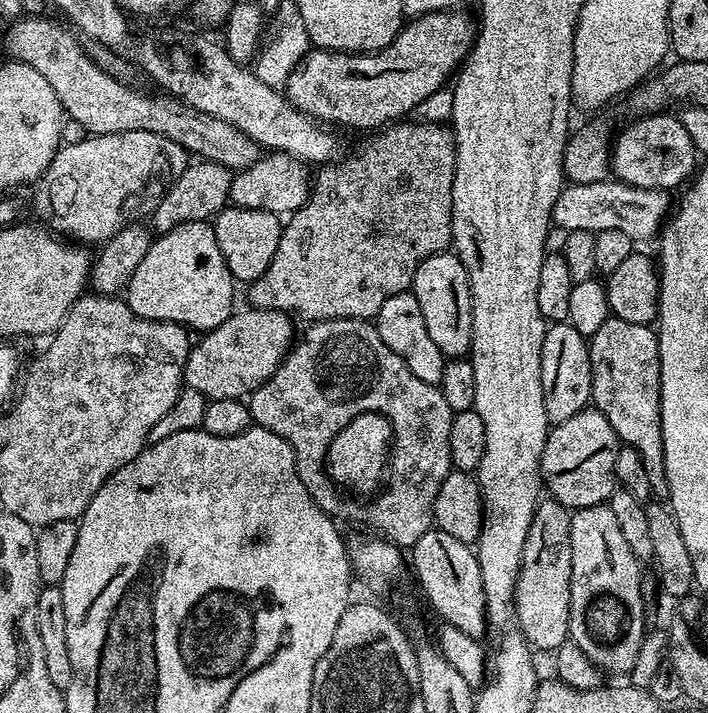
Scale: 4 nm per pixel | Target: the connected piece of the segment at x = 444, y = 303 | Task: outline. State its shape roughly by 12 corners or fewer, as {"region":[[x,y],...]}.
{"region":[[459,256],[418,266],[411,292],[446,358],[472,350],[472,295]]}

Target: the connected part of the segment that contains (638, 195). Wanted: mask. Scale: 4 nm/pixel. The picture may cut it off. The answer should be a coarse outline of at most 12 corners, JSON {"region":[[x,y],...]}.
{"region":[[615,178],[568,184],[552,223],[655,237],[674,204],[663,188]]}

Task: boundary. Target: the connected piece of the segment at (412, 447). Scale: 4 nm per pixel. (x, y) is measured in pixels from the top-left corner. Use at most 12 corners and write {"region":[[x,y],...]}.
{"region":[[317,320],[247,397],[306,485],[363,412],[392,427],[372,505],[319,501],[410,550],[453,471],[439,386],[366,320]]}

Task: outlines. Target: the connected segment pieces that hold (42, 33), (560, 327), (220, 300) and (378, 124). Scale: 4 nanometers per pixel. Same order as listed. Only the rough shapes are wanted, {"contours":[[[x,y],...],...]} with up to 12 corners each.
{"contours":[[[47,15],[9,27],[8,56],[101,136],[146,130],[233,170],[260,145],[177,96],[147,96]],[[556,322],[542,342],[542,402],[555,426],[592,399],[589,341]],[[212,224],[159,233],[130,278],[130,310],[203,334],[236,288]],[[405,23],[381,52],[309,51],[288,101],[380,130],[453,79],[477,25]]]}

